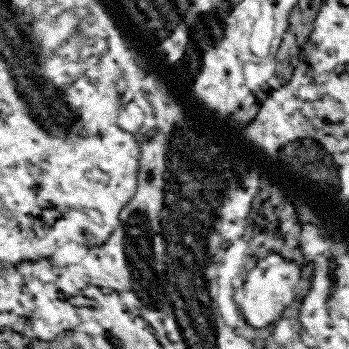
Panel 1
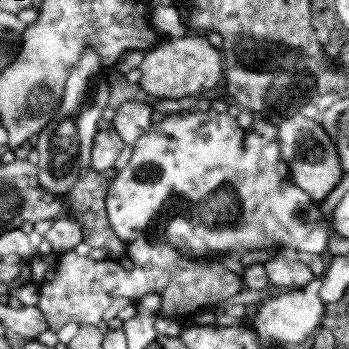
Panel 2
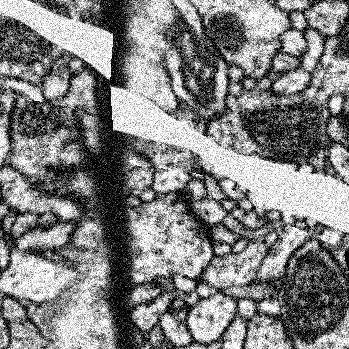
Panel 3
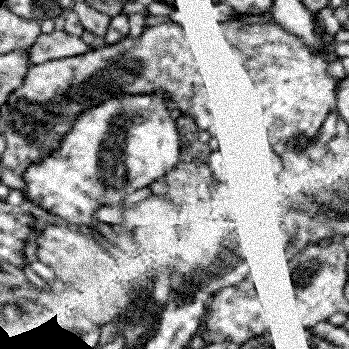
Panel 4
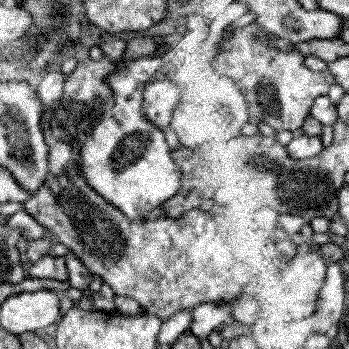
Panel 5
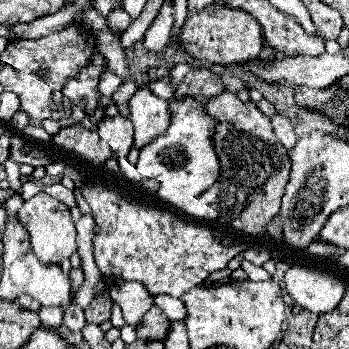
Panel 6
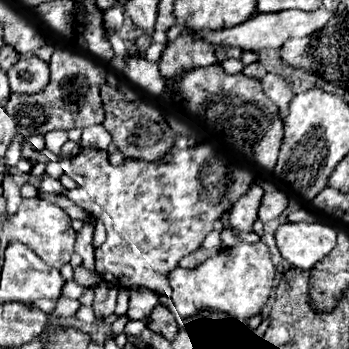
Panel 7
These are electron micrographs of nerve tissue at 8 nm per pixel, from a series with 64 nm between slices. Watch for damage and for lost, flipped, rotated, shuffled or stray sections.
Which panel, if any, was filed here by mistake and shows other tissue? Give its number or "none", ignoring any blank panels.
1

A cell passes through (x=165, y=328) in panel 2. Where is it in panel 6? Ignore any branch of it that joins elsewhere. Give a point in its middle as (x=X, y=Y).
(x=175, y=311)

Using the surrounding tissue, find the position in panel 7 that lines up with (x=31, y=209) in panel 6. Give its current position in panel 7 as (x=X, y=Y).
(x=29, y=218)

